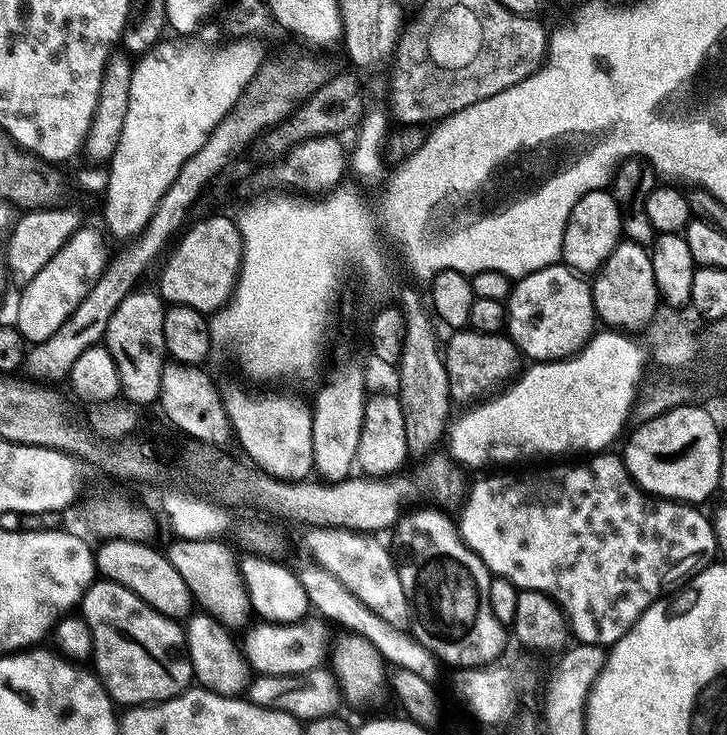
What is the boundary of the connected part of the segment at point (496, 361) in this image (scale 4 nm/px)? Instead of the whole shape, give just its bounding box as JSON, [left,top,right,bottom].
[442,330,522,401]

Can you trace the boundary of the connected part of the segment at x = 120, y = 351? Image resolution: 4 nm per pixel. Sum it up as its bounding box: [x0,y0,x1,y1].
[103,290,166,406]

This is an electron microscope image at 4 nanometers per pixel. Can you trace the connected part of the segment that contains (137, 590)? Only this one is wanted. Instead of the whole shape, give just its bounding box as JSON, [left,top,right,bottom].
[95,538,194,618]

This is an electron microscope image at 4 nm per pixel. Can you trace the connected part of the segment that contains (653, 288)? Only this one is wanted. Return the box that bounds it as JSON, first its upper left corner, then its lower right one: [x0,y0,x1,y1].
[591,239,661,330]

